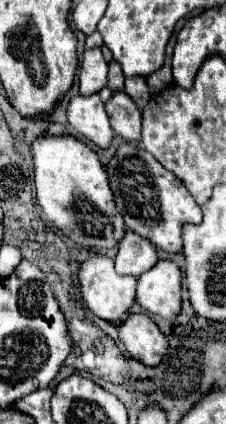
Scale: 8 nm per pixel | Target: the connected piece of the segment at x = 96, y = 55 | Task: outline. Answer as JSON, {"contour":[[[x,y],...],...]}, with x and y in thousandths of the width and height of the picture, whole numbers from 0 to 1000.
{"contour":[[[438,113],[376,118],[358,160],[350,160],[350,189],[358,189],[358,222],[429,222],[447,208],[473,203],[473,146],[456,142],[456,127]]]}

